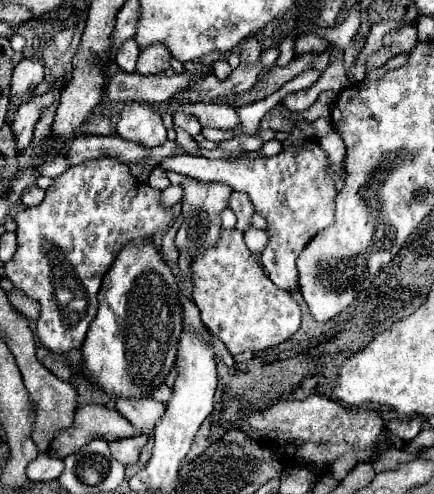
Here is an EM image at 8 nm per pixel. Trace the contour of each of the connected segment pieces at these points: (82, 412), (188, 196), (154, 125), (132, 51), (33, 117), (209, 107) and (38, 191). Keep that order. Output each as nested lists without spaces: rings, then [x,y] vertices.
[[[86,404],[76,410],[72,428],[56,432],[56,438],[52,440],[48,454],[64,458],[72,452],[78,452],[84,444],[88,444],[94,438],[104,438],[112,442],[136,434],[138,432],[134,432],[130,422],[114,408],[100,404]]]
[[[186,182],[184,186],[184,200],[182,200],[182,216],[184,222],[178,228],[176,234],[176,248],[178,252],[186,252],[190,260],[202,254],[202,250],[208,250],[208,246],[214,246],[220,238],[220,212],[228,206],[228,198],[232,194],[232,188],[222,182]]]
[[[128,102],[120,114],[116,134],[122,140],[130,140],[142,146],[160,146],[166,142],[166,128],[162,118],[146,104]]]
[[[130,38],[130,40],[126,40],[126,42],[122,44],[122,48],[118,50],[118,54],[116,54],[116,64],[118,64],[124,72],[134,72],[136,62],[138,62],[138,54],[140,54],[138,44],[136,44],[134,38]]]
[[[52,88],[50,92],[46,92],[42,96],[32,96],[32,100],[28,104],[18,106],[18,110],[12,114],[10,124],[12,124],[16,144],[18,144],[18,152],[22,152],[30,146],[32,130],[34,130],[36,122],[42,118],[44,110],[56,102],[60,92],[62,92],[62,88]]]
[[[184,102],[184,104],[174,104],[174,108],[170,110],[174,112],[186,112],[192,114],[200,120],[202,126],[210,126],[210,128],[220,128],[220,130],[234,130],[240,124],[240,118],[236,114],[236,110],[228,104],[192,104],[192,102]]]
[[[32,184],[30,188],[26,188],[24,190],[24,194],[22,194],[22,204],[24,206],[36,206],[36,204],[40,204],[44,200],[44,190],[42,188],[38,188],[36,184]]]

